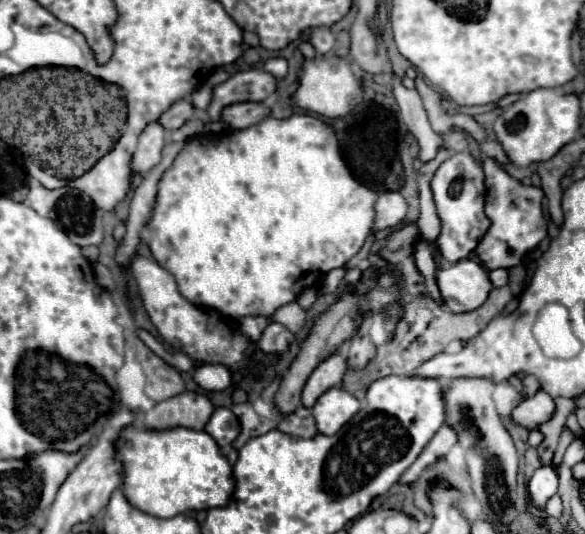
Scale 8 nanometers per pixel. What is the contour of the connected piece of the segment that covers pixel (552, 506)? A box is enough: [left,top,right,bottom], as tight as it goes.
[545,495,562,518]

